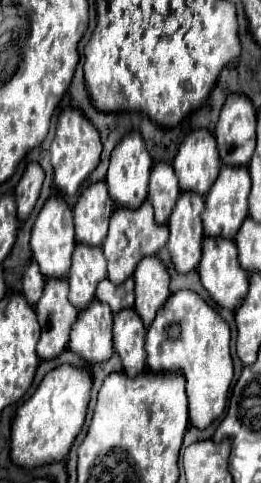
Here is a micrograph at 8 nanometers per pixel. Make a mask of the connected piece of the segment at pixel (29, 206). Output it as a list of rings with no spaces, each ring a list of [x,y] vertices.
[[[28,163],[20,183],[16,185],[16,205],[18,205],[18,219],[26,221],[38,201],[40,189],[42,189],[42,181],[44,181],[44,171],[38,163]]]

